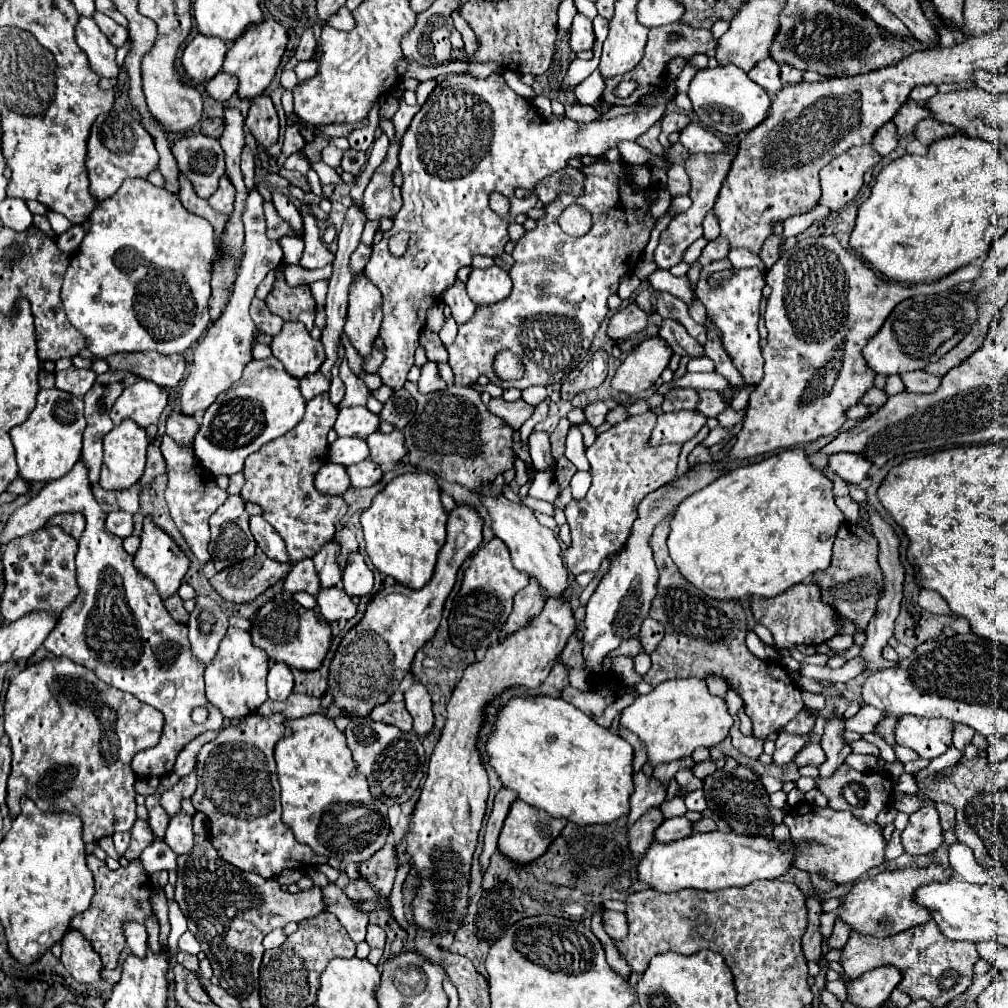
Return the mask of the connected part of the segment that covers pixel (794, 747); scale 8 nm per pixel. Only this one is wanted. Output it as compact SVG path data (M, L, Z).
M780 732L778 740L776 740L776 752L774 752L774 764L776 766L784 766L788 764L806 744L808 744L810 736L804 734L788 734L788 732Z

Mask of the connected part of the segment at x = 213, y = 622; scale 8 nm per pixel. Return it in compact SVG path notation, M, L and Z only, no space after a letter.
M196 594L194 600L196 606L190 612L190 620L188 620L190 644L196 658L208 664L216 656L220 640L224 638L224 630L228 628L228 618L222 612L220 604L210 596Z

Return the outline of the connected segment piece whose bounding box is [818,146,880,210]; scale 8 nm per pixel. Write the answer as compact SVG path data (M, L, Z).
M872 146L852 148L844 152L840 158L832 160L820 172L822 196L818 204L830 210L842 208L846 202L850 202L858 194L860 186L864 184L862 182L864 172L876 166L878 162L880 162L880 154L876 154Z

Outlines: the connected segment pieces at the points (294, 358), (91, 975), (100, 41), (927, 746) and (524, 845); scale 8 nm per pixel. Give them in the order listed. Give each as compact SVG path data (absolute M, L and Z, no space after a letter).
M284 322L270 348L272 354L284 364L286 372L294 378L318 372L324 362L322 342L314 340L302 322Z
M68 930L60 944L62 944L60 962L76 982L92 984L100 978L102 970L100 956L92 950L90 942L86 942L86 938L78 930Z
M80 16L76 26L76 42L84 50L88 58L88 66L104 78L116 78L120 68L116 66L116 48L108 42L108 38L100 32L92 18Z
M902 716L896 726L896 744L912 748L920 758L936 758L952 746L952 722Z
M516 800L510 808L510 814L508 818L504 820L504 828L502 828L502 834L498 838L498 852L518 864L518 866L526 866L526 864L532 864L534 860L538 860L546 850L548 846L560 836L562 828L566 826L564 820L556 820L552 818L548 812L544 810L538 810L534 806L528 806L526 802L522 800Z

